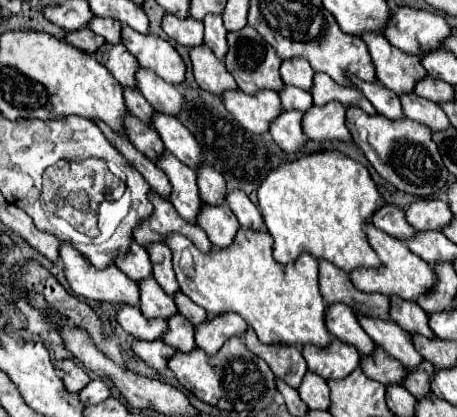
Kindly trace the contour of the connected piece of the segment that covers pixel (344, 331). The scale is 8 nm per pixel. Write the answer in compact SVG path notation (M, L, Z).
M340 305L328 307L326 309L326 327L342 343L352 343L352 347L356 347L360 355L374 353L374 347L376 347L374 341L364 333L356 315L352 315L352 311L348 311L348 307L340 307Z

